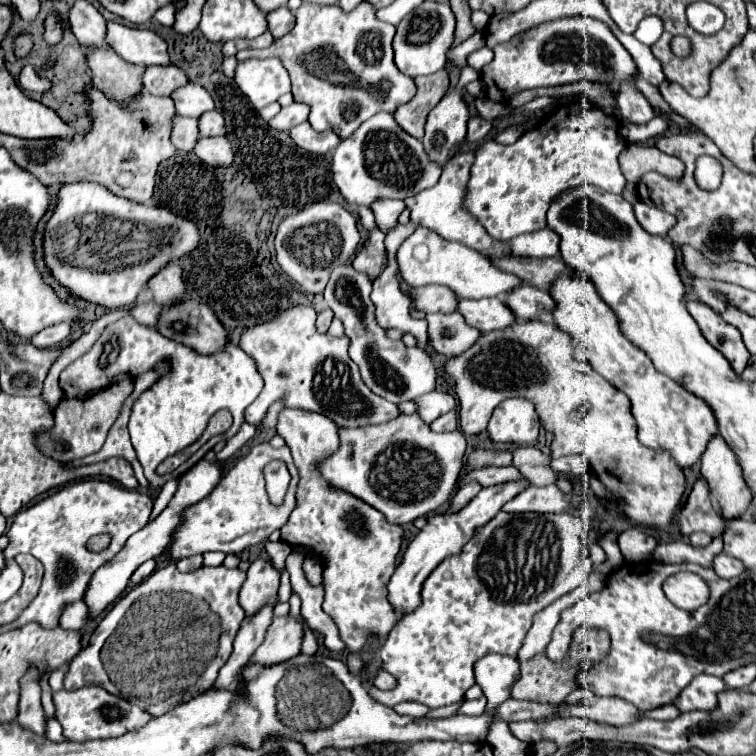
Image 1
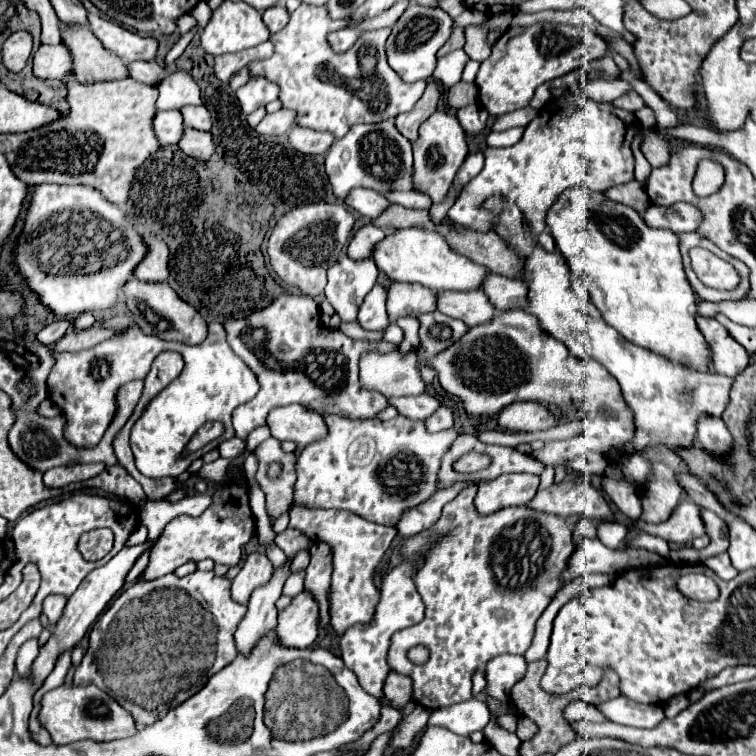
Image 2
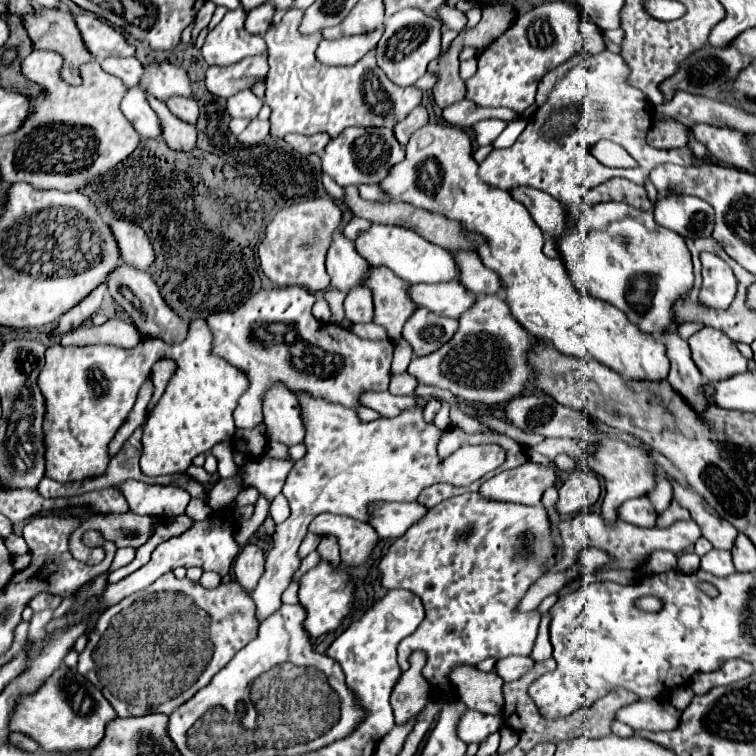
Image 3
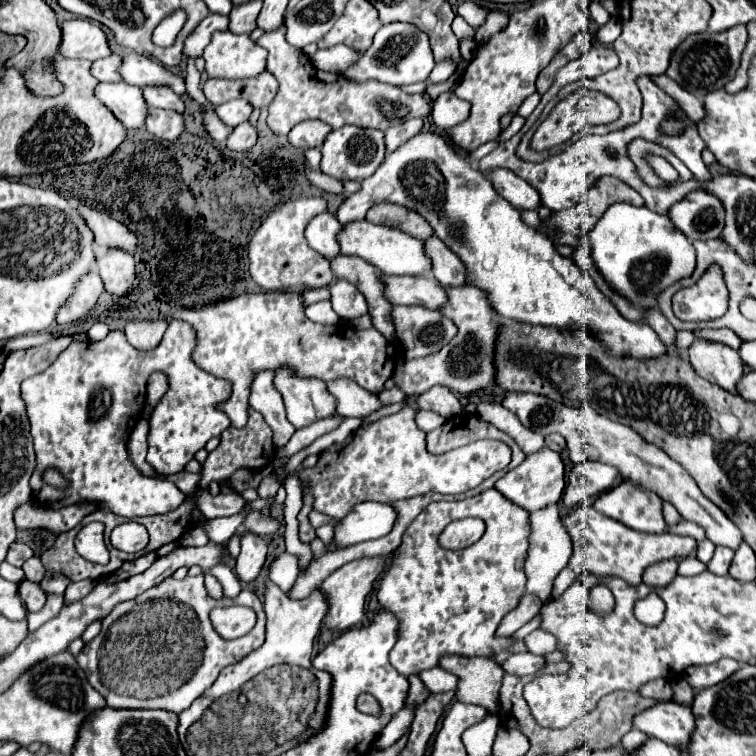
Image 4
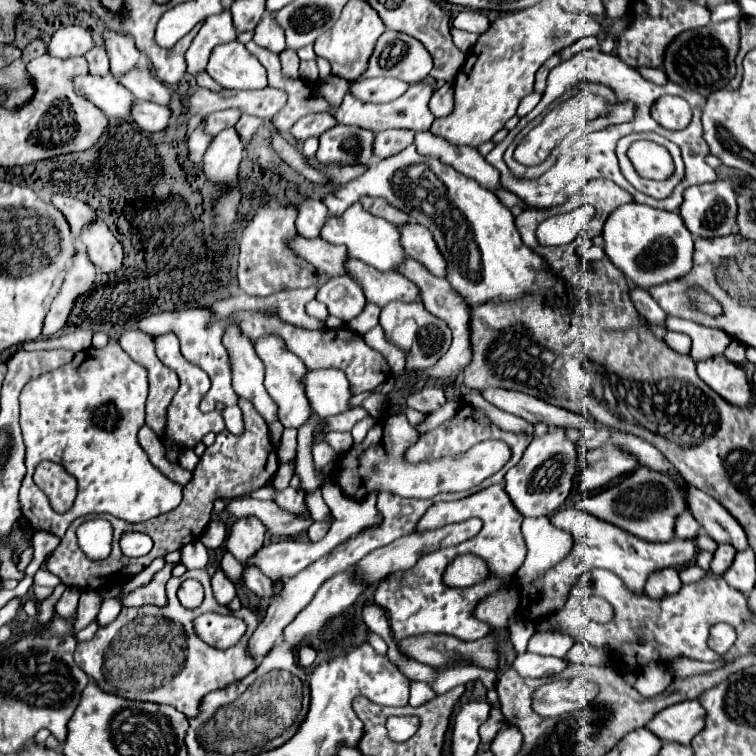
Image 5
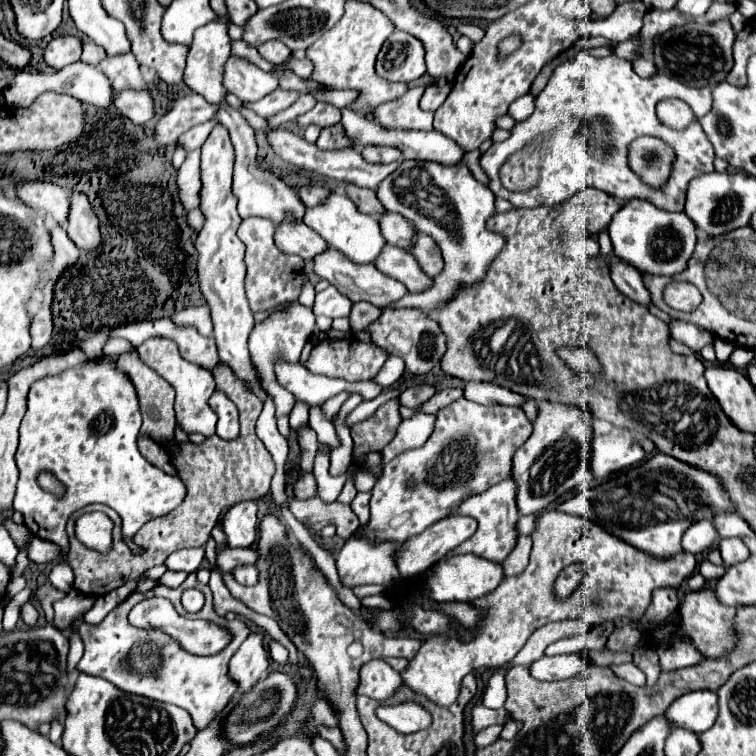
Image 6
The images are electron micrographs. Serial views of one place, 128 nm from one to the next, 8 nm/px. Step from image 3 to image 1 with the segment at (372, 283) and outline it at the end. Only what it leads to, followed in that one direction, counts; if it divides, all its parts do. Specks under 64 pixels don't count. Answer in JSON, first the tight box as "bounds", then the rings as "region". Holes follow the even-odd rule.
{"bounds":[412,286,458,314],"region":[[[422,286],[412,290],[412,302],[420,304],[426,314],[442,312],[452,314],[458,308],[458,296],[444,286]]]}

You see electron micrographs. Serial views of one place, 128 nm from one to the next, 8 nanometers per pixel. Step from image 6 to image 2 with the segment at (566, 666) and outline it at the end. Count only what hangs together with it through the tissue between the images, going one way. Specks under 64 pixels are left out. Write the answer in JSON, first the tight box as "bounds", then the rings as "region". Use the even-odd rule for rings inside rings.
{"bounds":[486,656,526,702],"region":[[[496,656],[486,664],[486,694],[498,702],[508,702],[508,692],[524,676],[526,660],[524,656]]]}

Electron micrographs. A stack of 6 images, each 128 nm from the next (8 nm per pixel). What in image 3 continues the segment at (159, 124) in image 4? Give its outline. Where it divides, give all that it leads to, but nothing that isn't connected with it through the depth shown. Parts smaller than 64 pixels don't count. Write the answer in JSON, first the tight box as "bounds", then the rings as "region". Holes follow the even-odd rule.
{"bounds":[148,96,196,152],"region":[[[148,96],[148,104],[156,110],[156,114],[160,116],[160,122],[164,124],[164,132],[162,132],[162,140],[172,148],[172,150],[184,150],[190,152],[196,148],[196,126],[182,122],[180,118],[176,118],[168,106],[164,102],[160,102],[154,96]]]}

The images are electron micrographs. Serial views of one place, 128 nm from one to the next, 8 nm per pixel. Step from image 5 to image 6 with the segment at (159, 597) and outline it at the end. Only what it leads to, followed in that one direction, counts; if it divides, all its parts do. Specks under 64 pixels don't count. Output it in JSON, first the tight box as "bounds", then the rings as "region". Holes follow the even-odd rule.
{"bounds":[130,598,232,654],"region":[[[146,598],[146,600],[138,602],[130,610],[130,622],[140,626],[140,628],[162,628],[166,634],[170,634],[180,644],[184,644],[184,648],[188,652],[198,652],[198,654],[216,654],[216,652],[224,650],[232,640],[232,634],[226,628],[222,628],[222,626],[218,626],[214,622],[192,620],[192,618],[180,616],[166,598]]]}

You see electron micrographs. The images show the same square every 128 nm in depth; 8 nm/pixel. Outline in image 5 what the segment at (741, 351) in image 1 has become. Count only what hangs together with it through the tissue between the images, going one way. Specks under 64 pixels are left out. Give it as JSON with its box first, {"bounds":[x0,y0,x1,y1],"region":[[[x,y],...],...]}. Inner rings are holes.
{"bounds":[696,354,752,406],"region":[[[724,354],[696,362],[696,370],[698,370],[698,376],[710,388],[714,388],[714,392],[718,392],[724,400],[738,406],[748,404],[752,396],[752,386],[744,370],[734,362],[726,360]]]}

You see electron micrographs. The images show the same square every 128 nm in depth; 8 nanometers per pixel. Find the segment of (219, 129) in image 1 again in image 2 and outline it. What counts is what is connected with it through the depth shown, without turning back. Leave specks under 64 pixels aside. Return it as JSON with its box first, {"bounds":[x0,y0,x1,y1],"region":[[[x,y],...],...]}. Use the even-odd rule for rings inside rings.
{"bounds":[182,106,212,132],"region":[[[188,106],[182,110],[182,116],[188,128],[202,130],[202,132],[210,132],[212,128],[212,118],[206,106]]]}

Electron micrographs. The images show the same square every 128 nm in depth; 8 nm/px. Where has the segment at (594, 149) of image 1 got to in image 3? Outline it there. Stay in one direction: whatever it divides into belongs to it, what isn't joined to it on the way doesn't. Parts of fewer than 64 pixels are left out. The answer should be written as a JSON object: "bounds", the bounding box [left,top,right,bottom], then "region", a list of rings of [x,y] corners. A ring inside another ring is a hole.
{"bounds":[478,50,694,210],"region":[[[604,50],[596,56],[590,56],[576,64],[550,92],[546,104],[536,110],[534,118],[528,122],[520,138],[504,150],[492,150],[486,160],[478,168],[480,180],[492,188],[500,190],[514,190],[518,186],[530,186],[538,188],[556,200],[564,200],[570,210],[580,208],[580,200],[590,188],[596,188],[598,184],[620,176],[628,178],[636,184],[644,184],[648,178],[648,172],[658,166],[660,162],[680,162],[684,166],[694,164],[694,154],[688,146],[676,148],[676,150],[658,150],[646,144],[644,136],[652,122],[652,104],[648,104],[648,98],[638,90],[632,88],[626,82],[628,76],[628,64],[622,60],[622,56],[612,54],[610,50]],[[567,106],[578,106],[579,112],[586,109],[593,116],[586,116],[586,124],[576,125],[573,130],[552,136],[550,140],[544,136],[542,127],[553,112]],[[598,140],[614,140],[620,146],[626,146],[626,152],[638,160],[638,168],[608,168],[602,166],[592,156],[592,146]]]}

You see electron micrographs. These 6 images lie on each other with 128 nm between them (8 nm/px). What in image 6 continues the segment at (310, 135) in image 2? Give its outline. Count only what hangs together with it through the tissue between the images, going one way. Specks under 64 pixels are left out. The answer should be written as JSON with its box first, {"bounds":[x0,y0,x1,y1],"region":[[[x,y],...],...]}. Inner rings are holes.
{"bounds":[298,102,340,128],"region":[[[318,102],[310,112],[298,116],[298,126],[300,128],[306,128],[310,124],[316,124],[320,128],[328,128],[328,126],[334,126],[340,122],[340,110],[332,104],[326,104],[326,102]]]}

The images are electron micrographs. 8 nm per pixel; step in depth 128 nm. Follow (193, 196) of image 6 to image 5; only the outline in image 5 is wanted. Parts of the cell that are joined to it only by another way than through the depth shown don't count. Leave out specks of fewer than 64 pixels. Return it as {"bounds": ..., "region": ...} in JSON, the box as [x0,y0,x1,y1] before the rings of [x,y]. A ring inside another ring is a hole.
{"bounds":[188,118,214,162],"region":[[[202,118],[200,126],[188,138],[188,148],[190,148],[190,160],[192,162],[200,162],[202,160],[202,140],[212,140],[214,138],[214,136],[204,132],[204,126],[206,124],[204,124],[204,118]]]}

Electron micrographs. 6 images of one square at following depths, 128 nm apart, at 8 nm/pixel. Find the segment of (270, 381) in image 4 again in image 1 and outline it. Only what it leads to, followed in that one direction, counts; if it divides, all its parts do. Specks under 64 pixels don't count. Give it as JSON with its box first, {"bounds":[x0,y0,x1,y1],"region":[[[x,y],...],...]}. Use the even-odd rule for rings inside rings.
{"bounds":[278,408,404,652],"region":[[[284,408],[278,416],[278,434],[284,438],[284,442],[292,450],[294,464],[300,474],[298,490],[296,490],[296,508],[292,510],[288,522],[280,528],[282,542],[288,542],[290,546],[304,546],[312,554],[320,556],[324,562],[324,612],[336,622],[340,628],[340,636],[350,652],[360,652],[366,644],[376,644],[376,648],[384,646],[388,632],[402,620],[402,612],[396,612],[392,604],[388,602],[388,590],[386,584],[390,582],[396,566],[398,566],[398,552],[402,546],[404,530],[396,524],[390,524],[376,508],[368,506],[364,500],[358,500],[356,496],[334,488],[320,476],[320,464],[332,456],[340,448],[338,428],[328,420],[328,416],[308,410],[292,410]]]}

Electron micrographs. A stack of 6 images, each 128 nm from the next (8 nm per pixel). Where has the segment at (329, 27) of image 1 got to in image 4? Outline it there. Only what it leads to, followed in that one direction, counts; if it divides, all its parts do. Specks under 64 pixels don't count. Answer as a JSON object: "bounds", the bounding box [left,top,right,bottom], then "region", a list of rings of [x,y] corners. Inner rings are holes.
{"bounds":[258,24,430,136],"region":[[[282,24],[258,40],[258,44],[268,50],[266,68],[278,80],[278,94],[268,106],[268,126],[274,134],[286,136],[294,124],[304,120],[322,120],[332,130],[338,130],[346,124],[388,130],[390,126],[402,124],[410,118],[426,118],[430,114],[430,106],[422,94],[406,94],[398,86],[390,86],[378,80],[356,82],[336,72],[318,72],[304,50],[288,44],[284,34],[286,26]]]}

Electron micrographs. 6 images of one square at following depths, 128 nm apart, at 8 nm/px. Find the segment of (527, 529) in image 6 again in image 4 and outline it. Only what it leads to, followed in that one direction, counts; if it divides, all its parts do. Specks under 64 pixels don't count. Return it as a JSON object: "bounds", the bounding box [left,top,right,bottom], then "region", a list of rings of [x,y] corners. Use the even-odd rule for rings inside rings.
{"bounds":[524,504,572,604],"region":[[[550,504],[548,508],[540,508],[530,514],[532,518],[532,536],[528,560],[525,560],[524,570],[527,576],[526,592],[536,594],[544,604],[552,600],[552,582],[556,574],[568,564],[572,556],[572,544],[568,540],[568,532],[564,530],[558,514],[558,504]]]}

